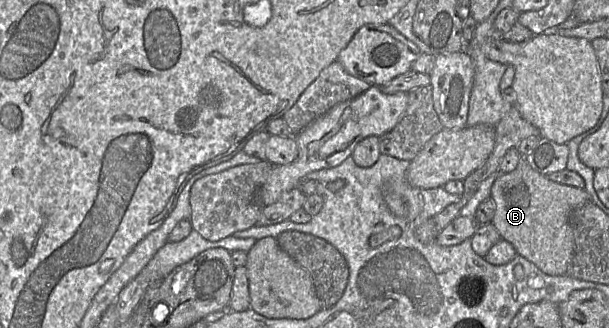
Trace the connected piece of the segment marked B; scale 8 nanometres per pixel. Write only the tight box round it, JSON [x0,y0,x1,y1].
[490,156,591,274]

